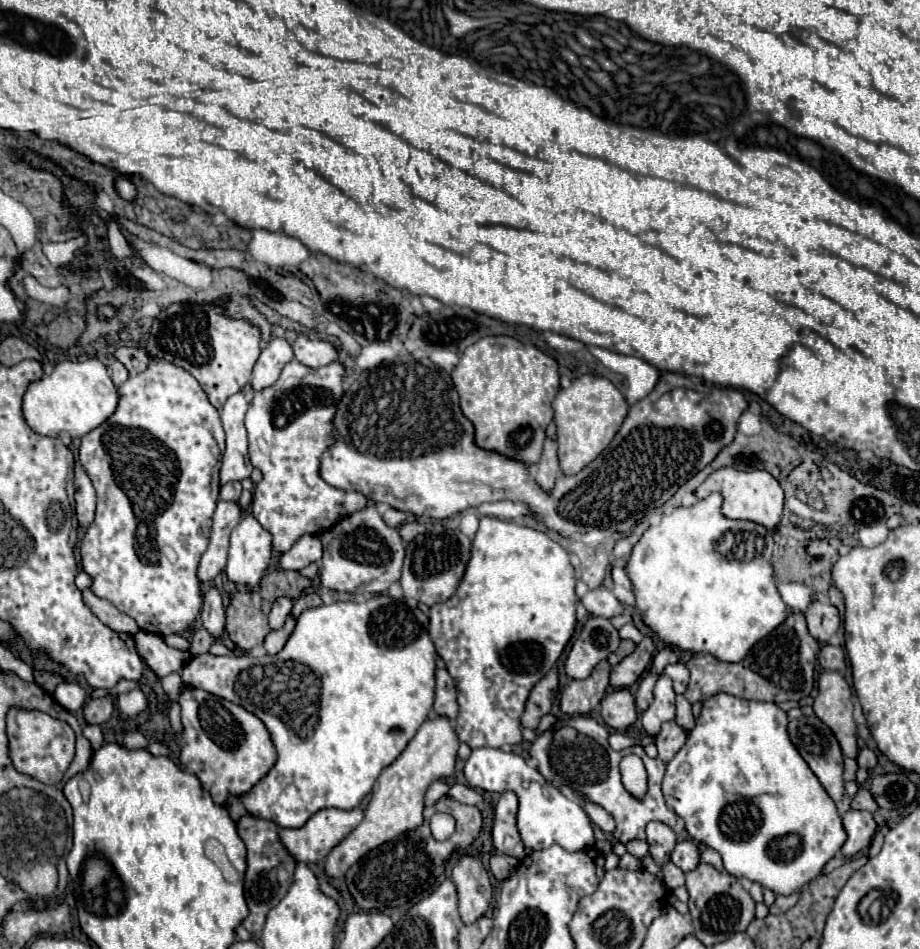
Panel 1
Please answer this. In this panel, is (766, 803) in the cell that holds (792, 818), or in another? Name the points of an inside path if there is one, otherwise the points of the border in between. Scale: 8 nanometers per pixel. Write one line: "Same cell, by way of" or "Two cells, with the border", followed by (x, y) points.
Same cell, by way of (788, 820)

